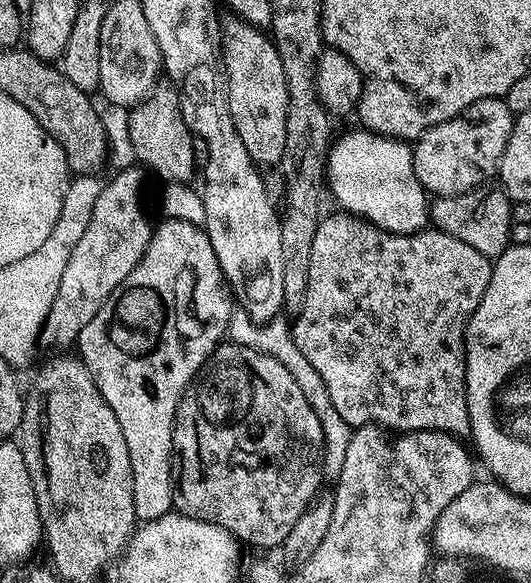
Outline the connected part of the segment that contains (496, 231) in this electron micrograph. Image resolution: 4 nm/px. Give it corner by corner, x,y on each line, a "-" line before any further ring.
482,187
472,189
459,195
433,197
429,207
429,220
432,228
440,233
451,235
467,243
467,247
475,247
479,255
496,259
509,248
509,232
511,231
511,198
504,188
489,189

